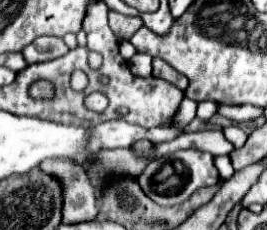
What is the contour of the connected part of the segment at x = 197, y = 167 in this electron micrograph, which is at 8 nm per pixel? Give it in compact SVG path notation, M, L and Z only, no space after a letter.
M177 150L175 154L167 154L163 158L157 158L151 164L147 164L143 174L139 174L139 186L159 206L175 206L175 204L185 202L195 190L217 184L217 178L219 178L217 168L215 168L213 156L209 152Z

